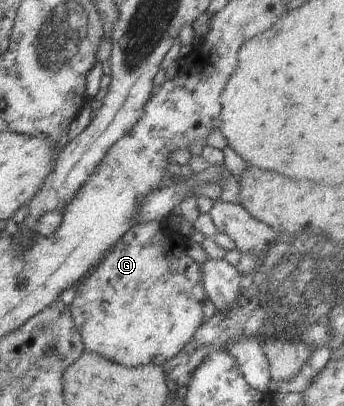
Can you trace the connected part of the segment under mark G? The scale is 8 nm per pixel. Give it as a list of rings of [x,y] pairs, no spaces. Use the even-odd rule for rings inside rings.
[[[154,220],[154,222],[144,222],[144,224],[137,224],[133,226],[111,249],[106,253],[106,256],[100,261],[98,266],[95,266],[91,270],[89,275],[84,280],[79,280],[74,286],[74,300],[70,306],[70,314],[76,326],[76,330],[80,332],[82,340],[85,344],[85,351],[92,352],[92,354],[102,354],[104,358],[110,358],[110,360],[116,360],[118,364],[124,364],[124,366],[142,366],[142,364],[148,364],[148,362],[156,362],[156,364],[164,364],[168,358],[172,360],[173,356],[176,356],[196,334],[196,330],[200,328],[202,324],[202,318],[204,316],[204,302],[207,298],[205,293],[202,274],[200,274],[200,266],[194,259],[187,255],[189,239],[181,236],[177,232],[167,231],[169,227],[165,225],[165,220]]]

